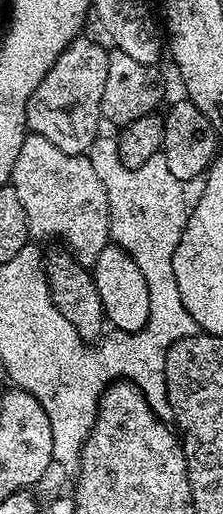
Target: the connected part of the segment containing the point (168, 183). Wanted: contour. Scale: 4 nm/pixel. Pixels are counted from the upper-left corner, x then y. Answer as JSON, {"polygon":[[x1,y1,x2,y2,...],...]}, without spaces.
{"polygon":[[114,136,96,137,89,150,89,160,93,171,97,173,97,179,101,179,105,187,111,216,111,241,127,252,133,263,137,263,149,287,151,310,141,334,142,340,147,340,147,345,139,343,134,349,139,352,139,357,151,356,151,365,143,361,143,365,133,366,134,384,140,385,143,377,159,377,159,381,165,381,163,364,167,348,200,332,199,324,195,322,193,315,189,315,185,303,182,302,173,267,174,249,185,228,184,214,179,214,180,182,176,181,173,175,169,175,169,167,163,162,162,156,149,159,149,163,139,169,124,167]]}

